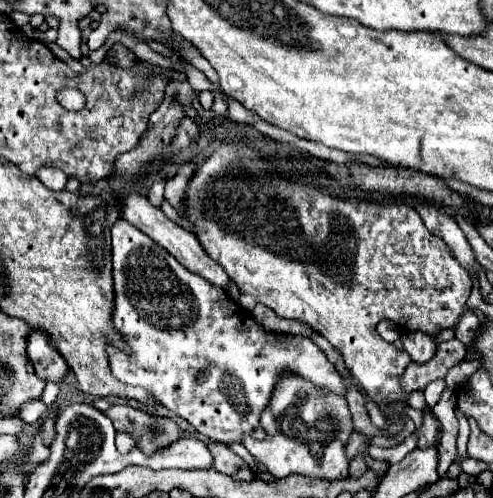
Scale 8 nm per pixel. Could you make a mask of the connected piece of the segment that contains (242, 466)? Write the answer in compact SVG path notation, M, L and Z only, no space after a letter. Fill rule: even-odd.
M215 441L210 451L213 455L213 467L219 473L225 473L225 475L229 475L233 479L239 479L239 481L255 479L255 475L249 469L249 465L239 455L235 455L227 445Z

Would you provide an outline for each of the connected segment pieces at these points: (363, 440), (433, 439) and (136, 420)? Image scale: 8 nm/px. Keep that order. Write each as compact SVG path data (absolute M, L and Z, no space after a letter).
M355 431L349 435L349 441L345 445L345 455L349 461L353 461L357 455L365 457L367 455L367 449L369 449L369 443L371 443L371 437L367 437L365 433L361 431Z
M423 411L423 425L415 429L417 435L417 449L429 449L439 443L441 423L431 411Z
M113 405L107 411L107 417L113 421L117 431L133 437L145 455L153 455L159 449L169 447L183 433L177 421L169 417L157 417L129 405Z

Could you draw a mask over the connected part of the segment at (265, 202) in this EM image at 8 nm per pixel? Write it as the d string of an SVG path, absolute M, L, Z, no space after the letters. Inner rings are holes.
M221 145L217 147L207 161L191 175L191 183L187 189L187 213L189 213L189 221L197 227L197 239L201 241L203 249L207 251L207 255L211 259L215 259L225 273L239 285L241 289L241 299L239 303L245 309L253 309L255 303L263 303L267 307L271 307L277 315L285 317L285 319L297 319L307 323L309 327L313 327L317 333L321 333L345 359L347 369L351 371L351 375L359 381L359 385L367 391L367 395L381 405L383 401L391 403L391 401L403 401L407 399L407 393L403 393L401 385L399 385L399 377L403 375L405 367L412 362L406 351L398 350L392 343L382 339L377 333L377 323L383 319L393 319L399 327L405 327L409 331L425 331L425 333L433 333L439 335L443 329L455 327L455 323L459 323L461 315L463 315L463 307L465 301L471 295L473 289L473 281L467 275L467 271L463 267L459 267L459 263L455 263L455 257L451 255L451 251L447 251L447 245L443 243L443 239L439 239L437 235L431 235L431 231L427 231L427 227L423 225L419 213L405 203L383 203L383 205L375 205L375 203L367 203L367 201L355 201L355 199L335 199L327 189L317 189L317 187L307 187L307 185L297 185L297 183L289 183L285 181L279 173L273 171L271 165L265 163L267 155L261 155L257 149L251 147L233 147L233 145Z

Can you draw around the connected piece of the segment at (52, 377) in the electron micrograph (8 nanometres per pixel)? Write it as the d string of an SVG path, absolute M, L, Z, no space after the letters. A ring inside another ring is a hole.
M31 329L27 337L27 357L35 371L45 381L61 381L69 369L63 355L53 347L49 335L41 329Z

